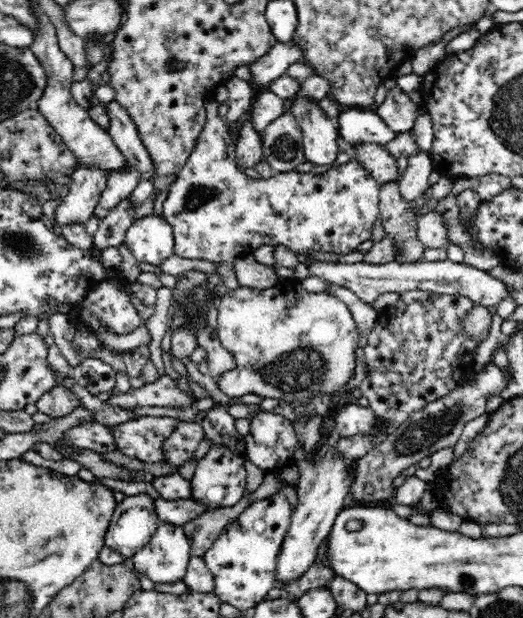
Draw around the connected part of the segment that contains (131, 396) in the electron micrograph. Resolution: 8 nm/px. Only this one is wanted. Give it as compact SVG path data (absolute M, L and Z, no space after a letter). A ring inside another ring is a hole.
M167 374L139 388L131 387L119 395L111 394L105 403L133 412L136 408L144 406L186 409L199 404L191 392L181 389Z

